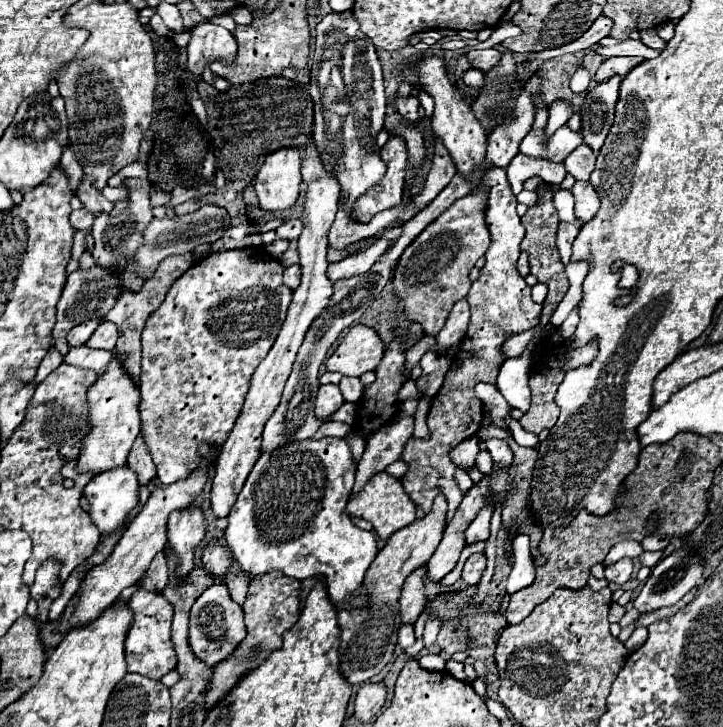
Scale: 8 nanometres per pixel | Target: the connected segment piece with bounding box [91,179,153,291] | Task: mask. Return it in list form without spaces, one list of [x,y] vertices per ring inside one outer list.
[[[125,179],[123,185],[129,189],[127,199],[123,201],[115,201],[111,213],[101,213],[95,223],[93,223],[93,239],[95,239],[95,249],[93,249],[93,257],[97,261],[97,265],[103,267],[111,267],[111,269],[121,269],[121,279],[125,281],[125,291],[135,291],[141,287],[141,279],[137,279],[131,271],[131,253],[141,247],[143,243],[143,229],[147,227],[147,223],[151,223],[153,215],[151,215],[151,203],[149,203],[149,181],[147,179]]]

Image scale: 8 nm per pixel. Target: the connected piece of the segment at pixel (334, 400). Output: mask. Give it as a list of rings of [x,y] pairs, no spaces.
[[[321,385],[315,399],[315,417],[329,421],[331,415],[343,405],[343,395],[337,385]]]

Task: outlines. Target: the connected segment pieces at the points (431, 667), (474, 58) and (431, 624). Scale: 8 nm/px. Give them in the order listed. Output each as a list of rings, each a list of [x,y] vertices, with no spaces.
[[[429,654],[420,658],[420,665],[429,671],[443,671],[446,661],[438,655]]]
[[[491,47],[491,49],[473,49],[473,51],[467,53],[467,59],[469,59],[469,63],[471,63],[475,69],[487,73],[489,69],[493,69],[493,67],[499,63],[501,51],[495,49],[495,47]]]
[[[429,619],[429,621],[427,621],[427,625],[425,625],[425,635],[423,635],[427,647],[435,641],[439,629],[441,629],[441,619]]]

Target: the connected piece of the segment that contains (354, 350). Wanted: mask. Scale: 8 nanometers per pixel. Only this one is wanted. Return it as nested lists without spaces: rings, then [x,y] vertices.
[[[355,325],[327,359],[327,371],[337,371],[347,377],[361,377],[379,365],[383,353],[385,345],[381,337],[367,325]]]

